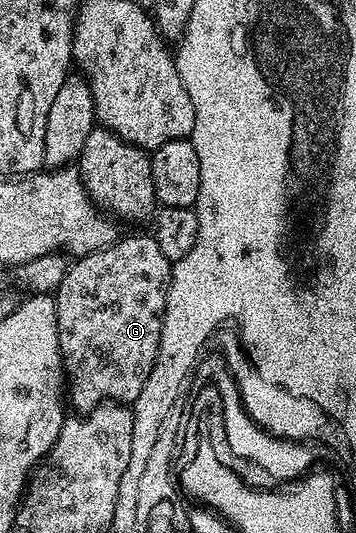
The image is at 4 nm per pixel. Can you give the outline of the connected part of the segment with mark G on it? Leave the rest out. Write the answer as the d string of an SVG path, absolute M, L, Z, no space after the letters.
M149 233L138 234L135 238L119 237L111 246L67 265L64 280L60 280L53 299L62 368L68 383L68 402L78 409L75 411L89 412L103 404L132 404L140 392L144 392L144 384L148 384L160 348L171 269L172 263L160 252L156 238Z

